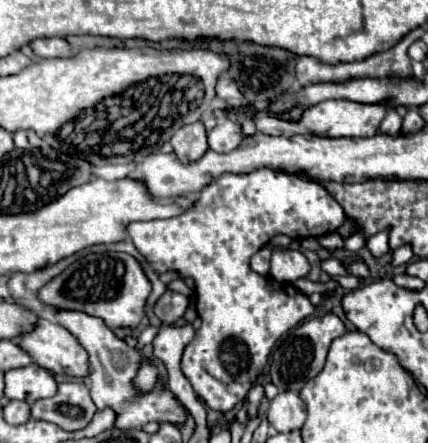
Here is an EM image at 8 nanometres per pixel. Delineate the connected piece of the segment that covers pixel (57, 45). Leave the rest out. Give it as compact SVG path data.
M35 38L29 42L31 50L39 58L65 58L71 56L69 44L63 38Z

